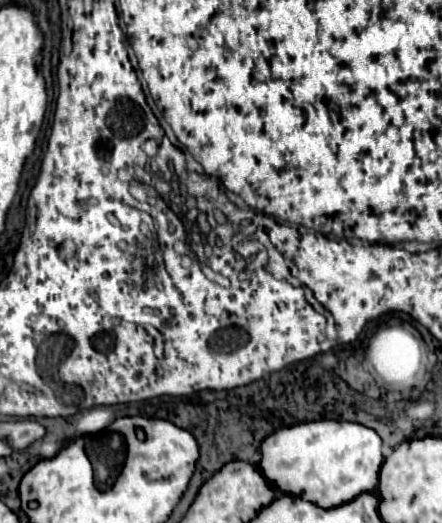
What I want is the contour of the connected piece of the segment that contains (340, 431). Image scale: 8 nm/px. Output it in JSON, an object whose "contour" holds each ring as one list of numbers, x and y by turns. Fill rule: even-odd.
{"contour":[[312,421,280,429,264,439,260,469,278,491,298,495,320,507,338,507,378,487,382,441,370,427,350,421]]}

